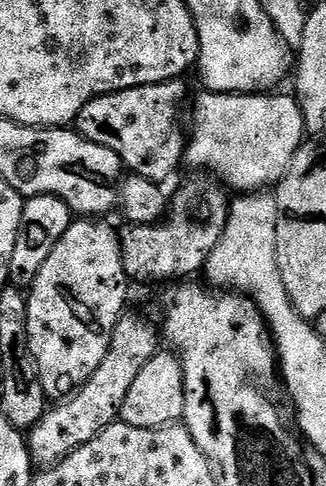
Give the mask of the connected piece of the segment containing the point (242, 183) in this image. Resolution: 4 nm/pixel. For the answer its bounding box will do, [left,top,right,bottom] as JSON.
[183,90,306,194]

